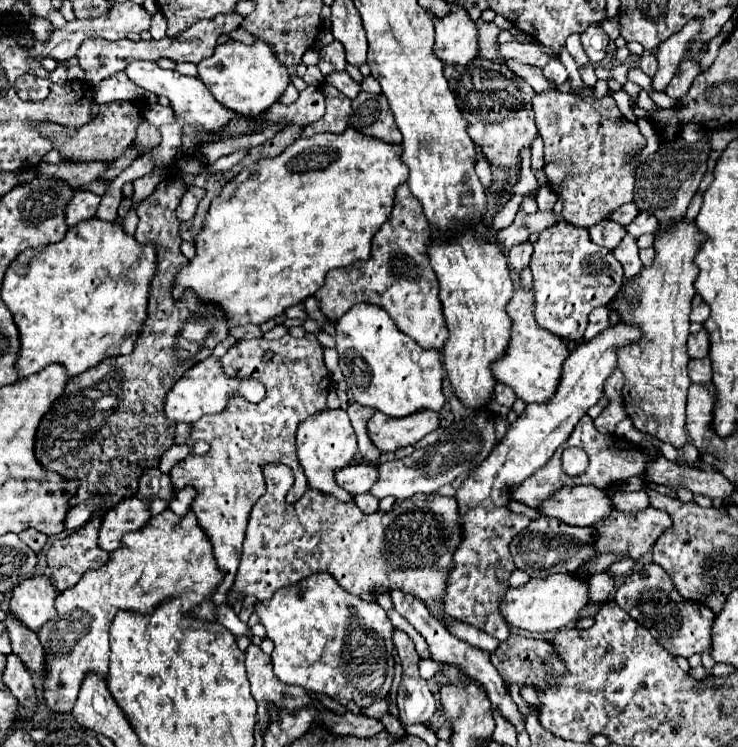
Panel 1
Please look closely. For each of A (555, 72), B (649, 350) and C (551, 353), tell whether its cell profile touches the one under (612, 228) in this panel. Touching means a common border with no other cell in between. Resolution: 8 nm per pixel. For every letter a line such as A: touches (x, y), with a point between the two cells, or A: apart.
A: apart
B: apart
C: apart

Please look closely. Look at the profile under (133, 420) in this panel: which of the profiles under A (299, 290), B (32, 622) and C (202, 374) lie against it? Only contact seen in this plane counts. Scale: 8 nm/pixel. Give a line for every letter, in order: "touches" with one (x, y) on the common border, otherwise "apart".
A: touches (197, 295)
B: touches (52, 582)
C: touches (173, 385)

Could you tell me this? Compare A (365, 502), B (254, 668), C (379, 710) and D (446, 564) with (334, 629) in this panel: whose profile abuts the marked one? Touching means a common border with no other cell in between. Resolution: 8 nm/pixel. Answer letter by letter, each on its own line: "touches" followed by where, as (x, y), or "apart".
A: apart
B: touches (281, 680)
C: touches (374, 702)
D: touches (312, 574)

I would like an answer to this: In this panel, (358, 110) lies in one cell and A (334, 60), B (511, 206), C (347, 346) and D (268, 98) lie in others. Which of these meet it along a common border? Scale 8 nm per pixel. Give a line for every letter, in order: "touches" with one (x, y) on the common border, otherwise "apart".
A: apart
B: apart
C: apart
D: apart

